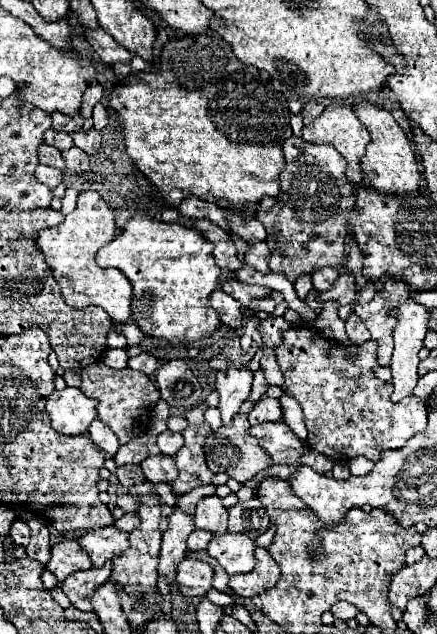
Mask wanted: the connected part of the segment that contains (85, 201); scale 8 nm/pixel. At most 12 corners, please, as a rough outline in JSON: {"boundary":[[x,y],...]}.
{"boundary":[[85,191],[37,245],[75,307],[131,317],[131,283],[95,253],[117,233],[113,211]]}

